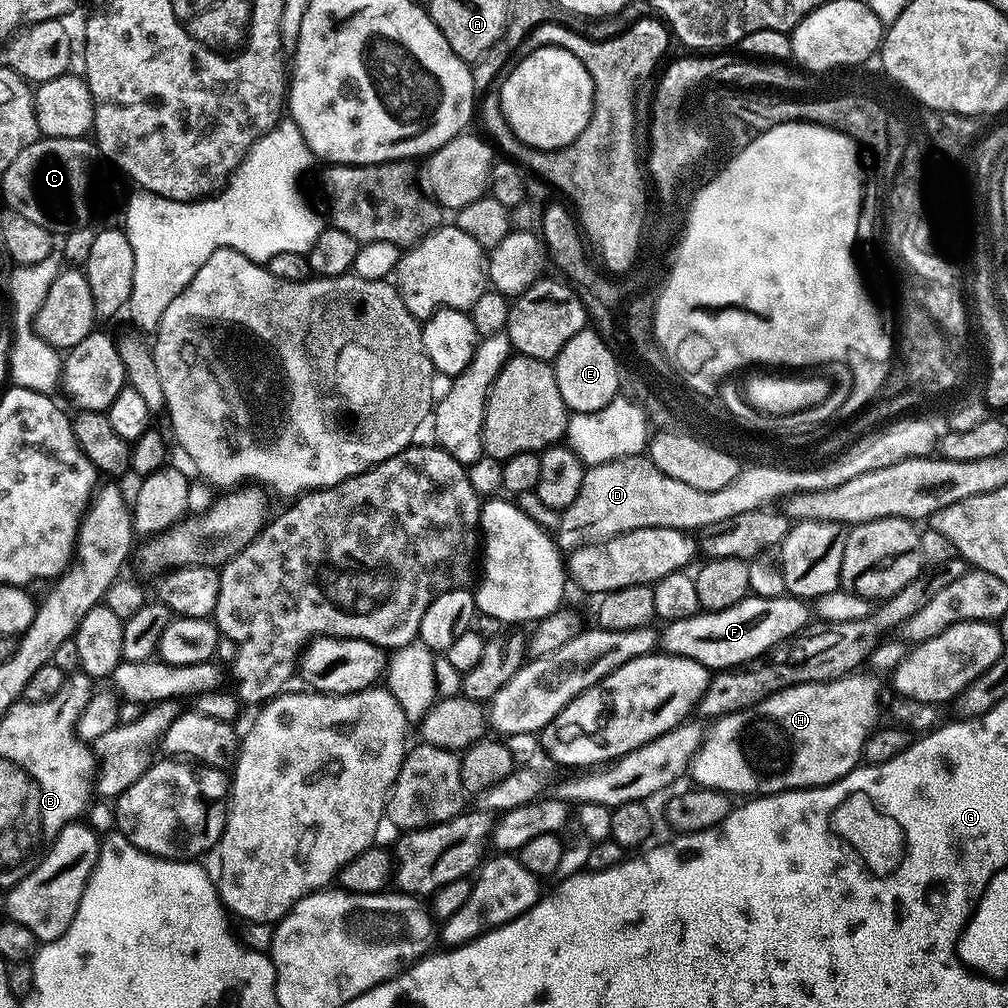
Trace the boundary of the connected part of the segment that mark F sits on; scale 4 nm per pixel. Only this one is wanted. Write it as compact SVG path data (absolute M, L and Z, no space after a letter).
M749 594L742 602L730 606L730 610L718 610L717 612L701 611L690 618L674 620L663 625L658 640L663 651L670 656L690 658L694 662L702 662L709 670L721 668L736 668L754 657L762 655L768 648L774 647L778 642L789 640L792 636L801 635L809 627L810 608L805 601L787 594L778 598L762 598Z

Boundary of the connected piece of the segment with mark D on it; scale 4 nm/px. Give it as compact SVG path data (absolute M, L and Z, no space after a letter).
M644 454L594 464L584 473L578 498L559 513L558 540L565 549L571 550L581 544L595 544L639 528L703 530L714 526L714 522L722 522L722 518L759 508L767 509L773 505L770 503L783 501L784 495L778 492L778 478L776 471L772 471L770 478L769 470L748 466L738 474L738 478L734 478L734 482L730 482L730 486L722 486L722 490L694 490L694 486L678 482L678 478L664 476L662 470L658 470L658 466L654 466L654 462Z

